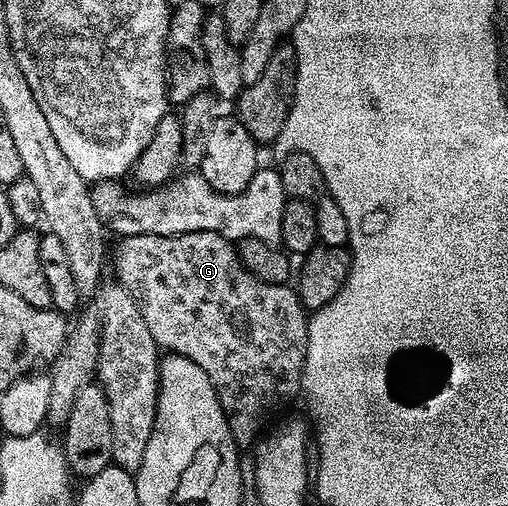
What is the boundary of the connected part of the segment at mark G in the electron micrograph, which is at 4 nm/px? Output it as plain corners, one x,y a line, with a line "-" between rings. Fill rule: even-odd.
216,232
173,237
141,234
122,237
118,243
113,248
118,283
132,295
158,347
197,362
209,374
236,445
250,449
260,439
263,423
271,412
289,403
298,392
300,395
305,380
309,313
299,300
298,291
287,284
261,282
239,261
236,245

